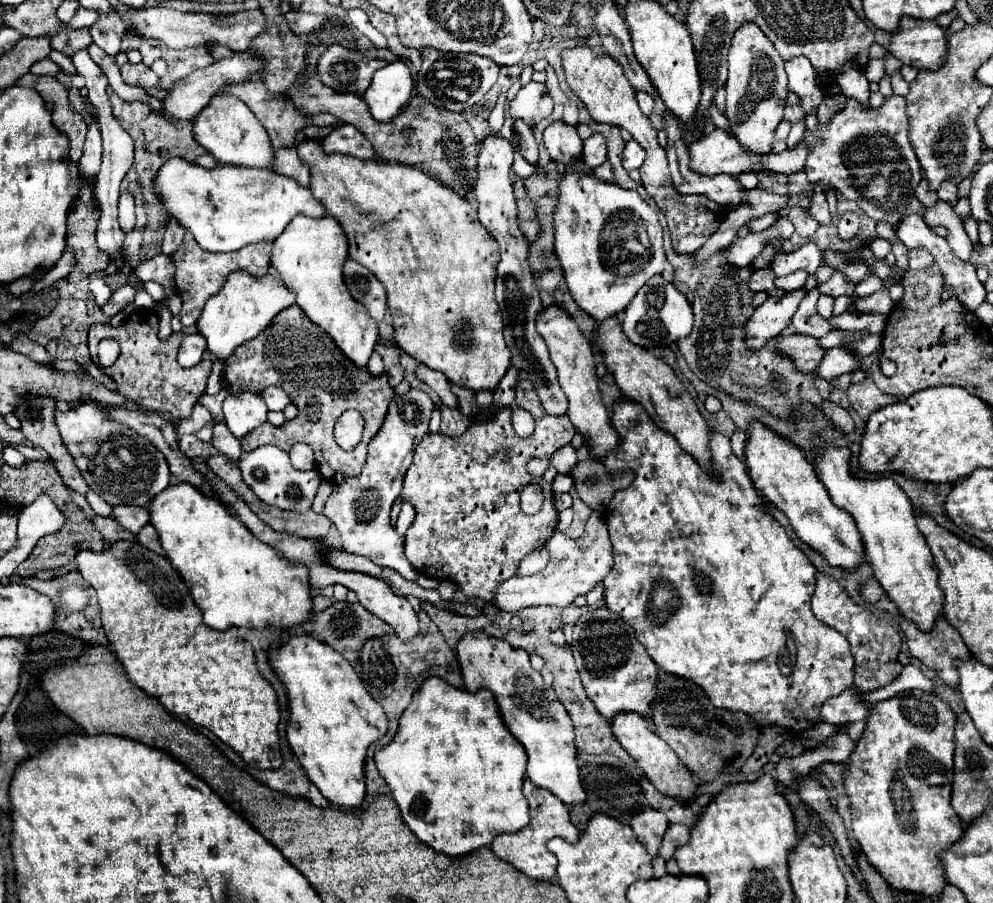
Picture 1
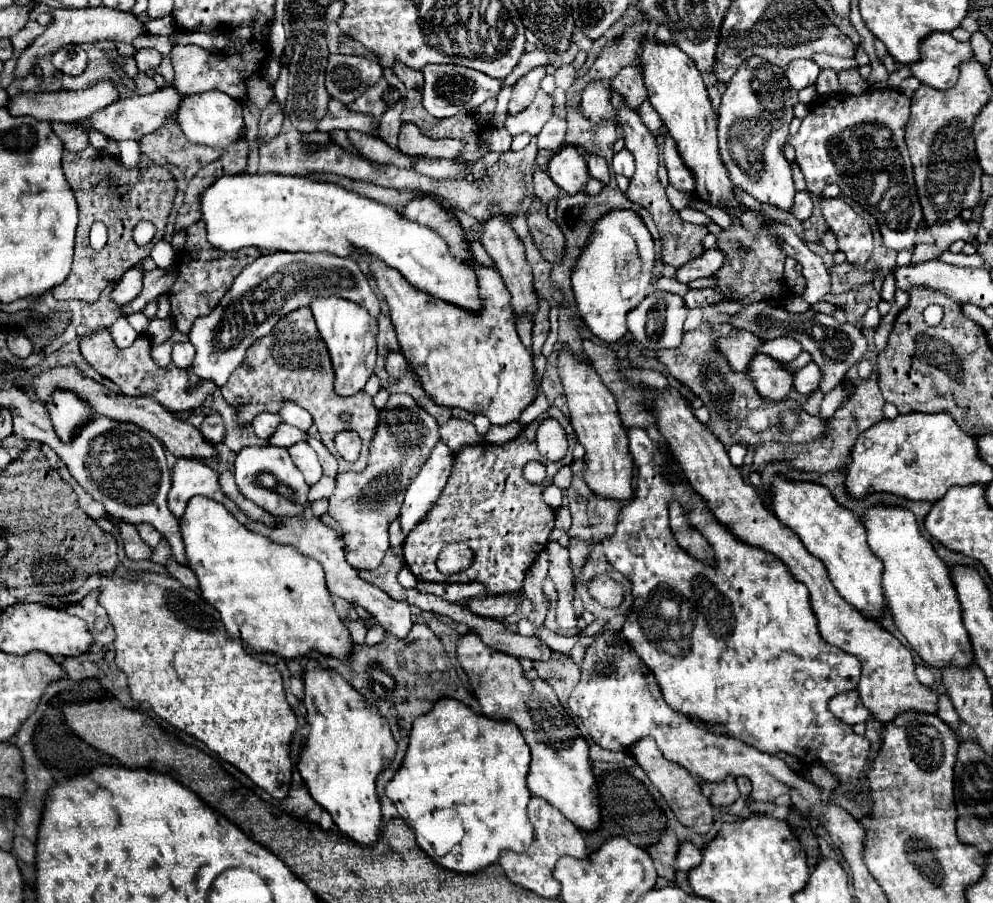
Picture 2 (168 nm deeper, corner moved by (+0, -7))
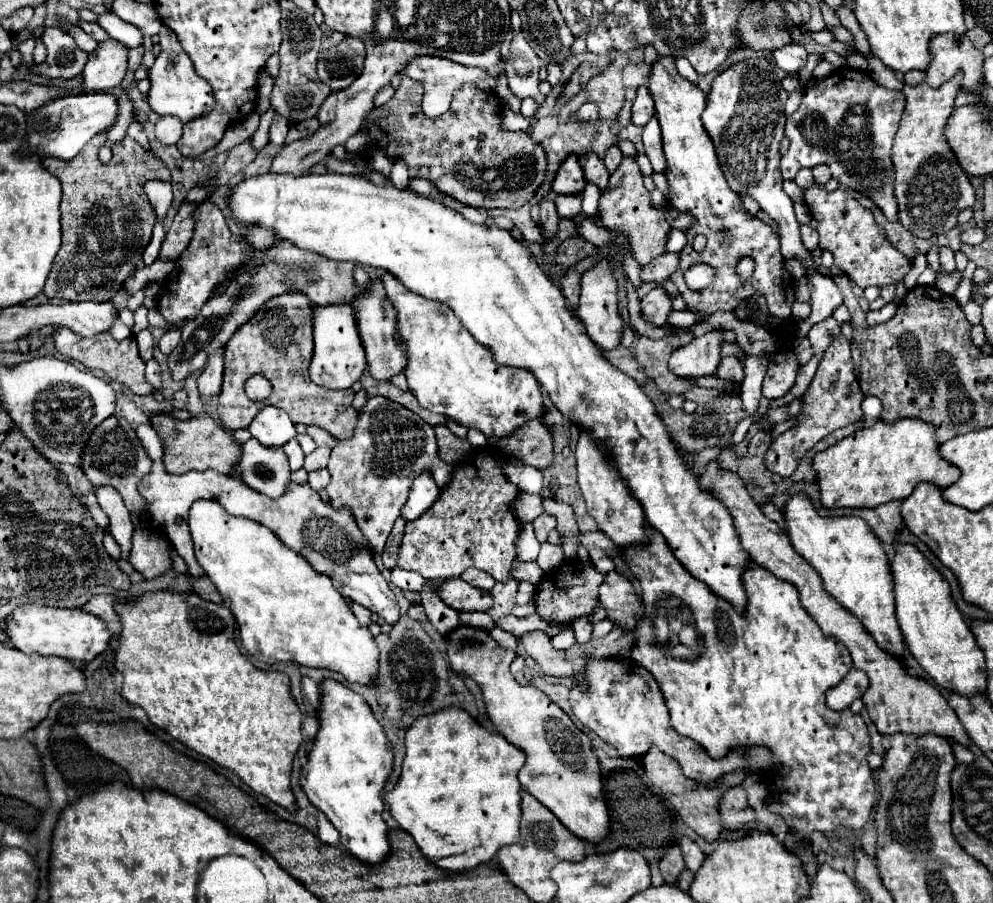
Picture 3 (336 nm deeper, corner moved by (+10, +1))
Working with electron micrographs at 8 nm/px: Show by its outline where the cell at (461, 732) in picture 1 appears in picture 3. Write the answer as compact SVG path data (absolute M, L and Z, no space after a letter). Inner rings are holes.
M446 708L430 716L420 716L406 732L402 776L396 788L384 796L384 800L390 806L392 818L416 840L418 848L430 862L442 870L466 872L478 864L490 862L502 846L518 842L522 816L522 786L518 782L518 772L522 764L524 754L504 736L488 732L460 708ZM434 830L440 830L442 838L434 838Z

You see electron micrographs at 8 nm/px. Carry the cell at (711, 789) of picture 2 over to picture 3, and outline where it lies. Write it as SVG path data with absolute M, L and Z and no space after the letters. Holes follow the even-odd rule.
M740 786L730 788L720 802L720 814L722 814L722 824L726 830L744 830L750 824L756 822L756 812L748 806L746 792Z

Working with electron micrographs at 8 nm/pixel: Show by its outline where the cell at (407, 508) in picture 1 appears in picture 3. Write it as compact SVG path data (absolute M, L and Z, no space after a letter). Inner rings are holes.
M424 474L418 476L410 488L410 498L406 506L402 508L402 518L414 520L422 516L438 500L438 496L440 496L440 490L432 480L432 476L424 476Z

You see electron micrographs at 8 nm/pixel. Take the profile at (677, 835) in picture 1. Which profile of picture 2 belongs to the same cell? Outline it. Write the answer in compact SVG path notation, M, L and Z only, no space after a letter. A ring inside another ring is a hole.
M682 842L680 848L678 848L678 854L676 854L676 862L674 862L674 866L676 866L676 870L686 872L686 870L698 866L700 860L702 860L700 850L698 850L692 842Z

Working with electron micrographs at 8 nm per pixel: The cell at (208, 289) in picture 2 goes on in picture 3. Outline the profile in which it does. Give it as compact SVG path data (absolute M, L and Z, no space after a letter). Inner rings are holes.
M200 202L194 214L196 230L192 236L192 242L188 250L180 258L180 272L174 280L166 280L160 286L160 300L158 300L158 312L162 314L164 322L172 326L184 326L184 322L198 318L204 302L210 298L210 292L224 282L232 274L232 270L250 256L250 246L236 234L232 234L226 226L226 220L222 212L212 202Z

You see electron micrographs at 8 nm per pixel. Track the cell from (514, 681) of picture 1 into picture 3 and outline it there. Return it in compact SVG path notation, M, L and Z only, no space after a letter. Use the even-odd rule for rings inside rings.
M488 634L482 644L468 644L460 652L450 648L448 658L456 672L464 672L480 684L492 724L508 742L526 754L520 770L522 788L540 800L572 834L592 844L602 842L610 832L610 816L606 800L602 798L600 762L592 752L590 738L580 732L568 714L552 704L544 692L534 686L520 686L514 680L510 664L516 652L498 646Z

